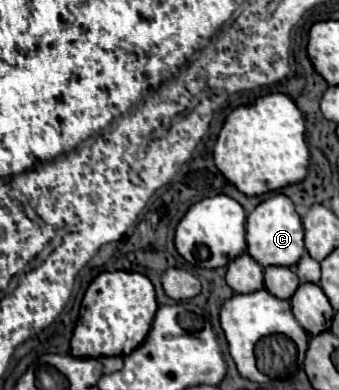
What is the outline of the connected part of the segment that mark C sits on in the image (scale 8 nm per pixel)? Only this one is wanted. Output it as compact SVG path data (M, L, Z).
M276 194L254 208L254 212L246 220L246 244L248 254L260 266L294 266L304 254L304 228L298 212L288 196Z

